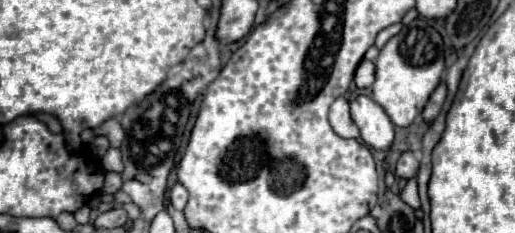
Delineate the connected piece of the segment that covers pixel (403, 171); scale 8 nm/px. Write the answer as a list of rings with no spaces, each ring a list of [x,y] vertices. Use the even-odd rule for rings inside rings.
[[[403,152],[403,154],[399,156],[399,160],[397,160],[395,176],[399,176],[399,178],[407,178],[407,180],[409,180],[409,178],[415,176],[417,168],[419,168],[419,162],[415,160],[413,152]]]

